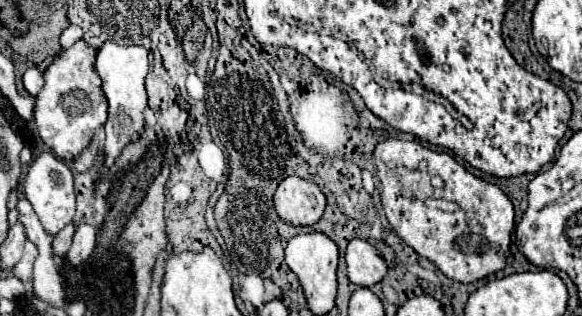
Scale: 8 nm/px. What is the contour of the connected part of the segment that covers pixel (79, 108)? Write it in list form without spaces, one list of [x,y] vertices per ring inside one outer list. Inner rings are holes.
[[[77,40],[71,48],[59,50],[53,62],[43,72],[45,84],[35,96],[35,126],[41,140],[61,160],[75,160],[91,142],[97,128],[107,120],[107,102],[101,94],[101,78],[93,68],[95,50],[85,42]]]

